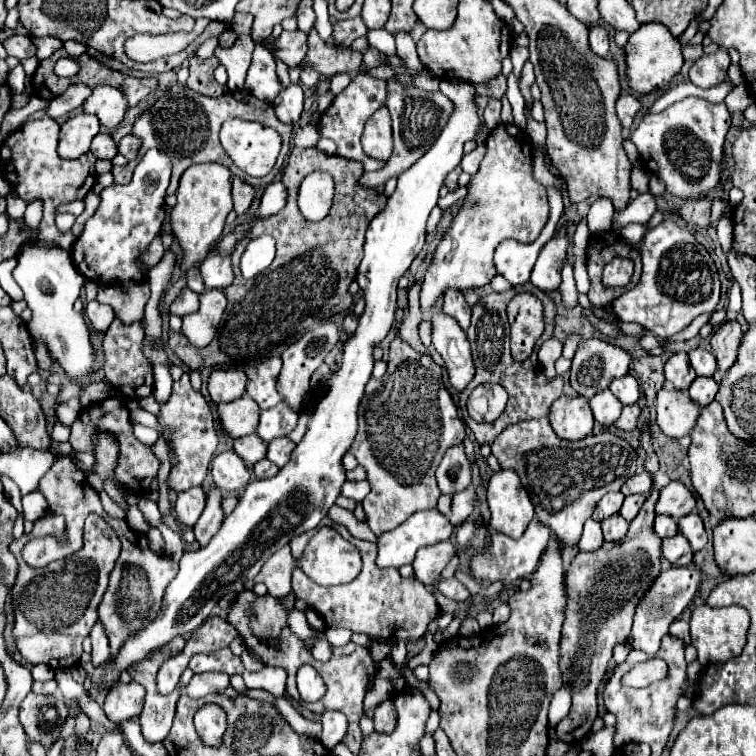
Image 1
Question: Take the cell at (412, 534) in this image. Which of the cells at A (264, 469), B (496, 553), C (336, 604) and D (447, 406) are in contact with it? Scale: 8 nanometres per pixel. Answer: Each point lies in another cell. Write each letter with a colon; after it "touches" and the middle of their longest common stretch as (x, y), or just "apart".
A: apart
B: apart
C: touches (379, 566)
D: touches (405, 520)

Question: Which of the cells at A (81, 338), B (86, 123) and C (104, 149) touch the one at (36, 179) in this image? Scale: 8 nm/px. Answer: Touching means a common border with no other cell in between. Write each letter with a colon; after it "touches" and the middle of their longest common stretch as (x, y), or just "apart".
A: touches (62, 246)
B: touches (61, 156)
C: touches (94, 154)

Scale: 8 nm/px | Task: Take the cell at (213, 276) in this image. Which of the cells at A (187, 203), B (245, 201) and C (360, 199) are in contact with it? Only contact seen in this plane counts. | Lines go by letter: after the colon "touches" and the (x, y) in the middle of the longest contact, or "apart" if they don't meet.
A: touches (202, 279)
B: apart
C: touches (233, 273)

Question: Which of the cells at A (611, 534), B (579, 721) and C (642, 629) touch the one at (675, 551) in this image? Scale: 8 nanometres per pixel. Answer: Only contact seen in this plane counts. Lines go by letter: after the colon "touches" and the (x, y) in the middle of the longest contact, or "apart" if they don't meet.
A: apart
B: touches (659, 547)
C: touches (682, 566)

